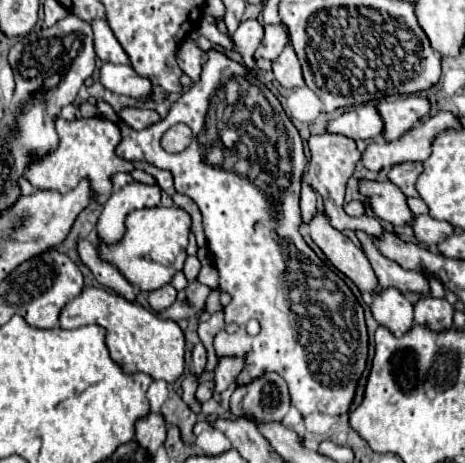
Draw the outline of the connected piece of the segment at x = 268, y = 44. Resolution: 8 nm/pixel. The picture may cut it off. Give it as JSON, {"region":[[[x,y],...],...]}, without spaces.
{"region":[[[266,26],[262,44],[254,52],[254,60],[266,58],[266,60],[276,60],[280,52],[284,50],[284,44],[288,44],[288,32],[284,32],[284,26]]]}

